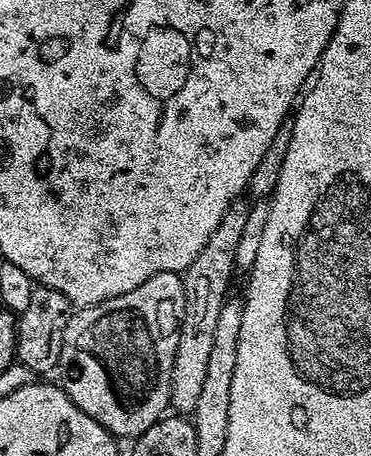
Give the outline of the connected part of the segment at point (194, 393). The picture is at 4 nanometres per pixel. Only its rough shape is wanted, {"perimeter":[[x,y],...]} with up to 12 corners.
{"perimeter":[[240,197],[184,271],[172,406],[193,415],[251,203]]}

